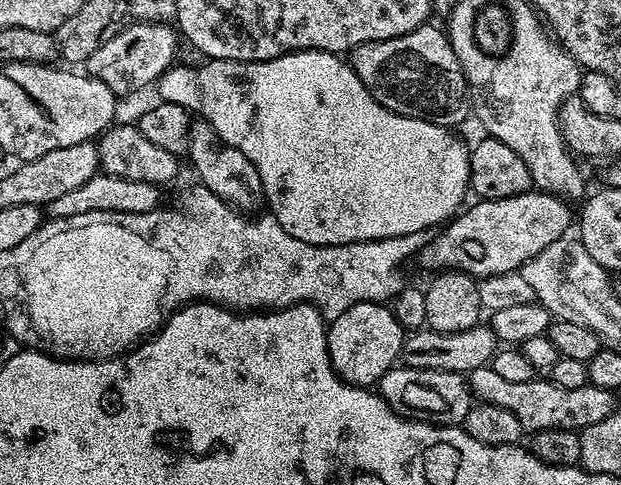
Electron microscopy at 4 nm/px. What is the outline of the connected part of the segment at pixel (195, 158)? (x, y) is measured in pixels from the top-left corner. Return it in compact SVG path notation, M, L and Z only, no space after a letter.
M201 119L191 120L185 156L190 157L190 165L194 168L195 175L202 180L201 188L212 191L212 195L216 195L233 209L250 211L246 209L254 209L258 204L263 204L260 175L256 175L252 159L248 159L248 155L243 155L241 151L236 151L236 147L226 145L224 139L216 135L212 123Z

